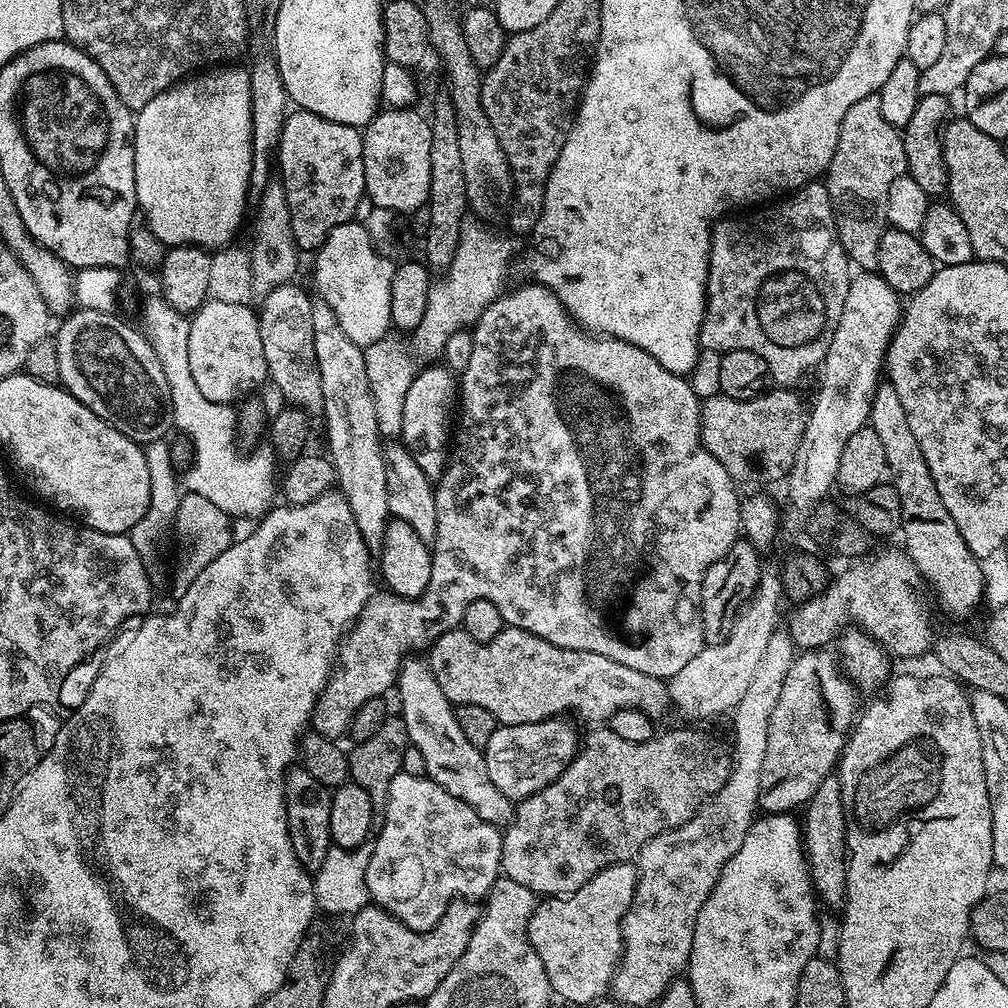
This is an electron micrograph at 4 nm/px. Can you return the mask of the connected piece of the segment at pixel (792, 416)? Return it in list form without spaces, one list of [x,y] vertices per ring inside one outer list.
[[[777,387],[765,392],[753,399],[738,400],[723,394],[703,401],[700,405],[700,440],[722,462],[733,480],[743,482],[756,474],[780,474],[787,475],[792,467],[798,446],[802,442],[802,434],[805,433],[805,422],[807,420],[808,408],[801,398],[794,393],[796,391]]]

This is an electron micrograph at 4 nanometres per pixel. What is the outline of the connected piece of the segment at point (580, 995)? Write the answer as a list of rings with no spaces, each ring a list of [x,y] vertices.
[[[632,862],[606,866],[606,870],[594,874],[594,878],[574,894],[544,898],[537,903],[528,923],[528,941],[534,946],[534,954],[538,954],[542,970],[546,970],[546,978],[550,978],[550,986],[559,999],[561,996],[568,1004],[592,1006],[609,995],[616,969],[620,967],[620,956],[624,953],[622,922],[632,905],[637,875],[637,865]]]

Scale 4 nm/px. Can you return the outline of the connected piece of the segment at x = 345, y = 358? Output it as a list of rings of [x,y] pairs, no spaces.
[[[316,298],[312,302],[314,314],[314,354],[318,354],[318,370],[322,374],[322,394],[324,395],[324,411],[322,421],[328,431],[328,449],[326,455],[332,461],[336,471],[336,483],[341,496],[346,498],[350,506],[350,514],[354,514],[354,522],[358,522],[358,530],[366,542],[369,553],[379,553],[386,526],[390,519],[388,511],[388,491],[386,490],[386,474],[388,467],[384,461],[384,444],[378,426],[378,414],[374,414],[374,398],[370,392],[370,378],[366,378],[366,358],[364,349],[359,348],[350,337],[342,331],[334,310],[324,299]]]

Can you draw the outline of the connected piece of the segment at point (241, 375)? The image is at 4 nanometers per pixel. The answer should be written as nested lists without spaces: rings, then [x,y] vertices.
[[[205,300],[201,308],[191,313],[188,321],[190,326],[190,371],[198,391],[210,402],[235,405],[236,400],[243,401],[251,388],[268,380],[266,354],[262,354],[262,334],[260,333],[260,317],[244,304],[235,304],[232,300]]]

